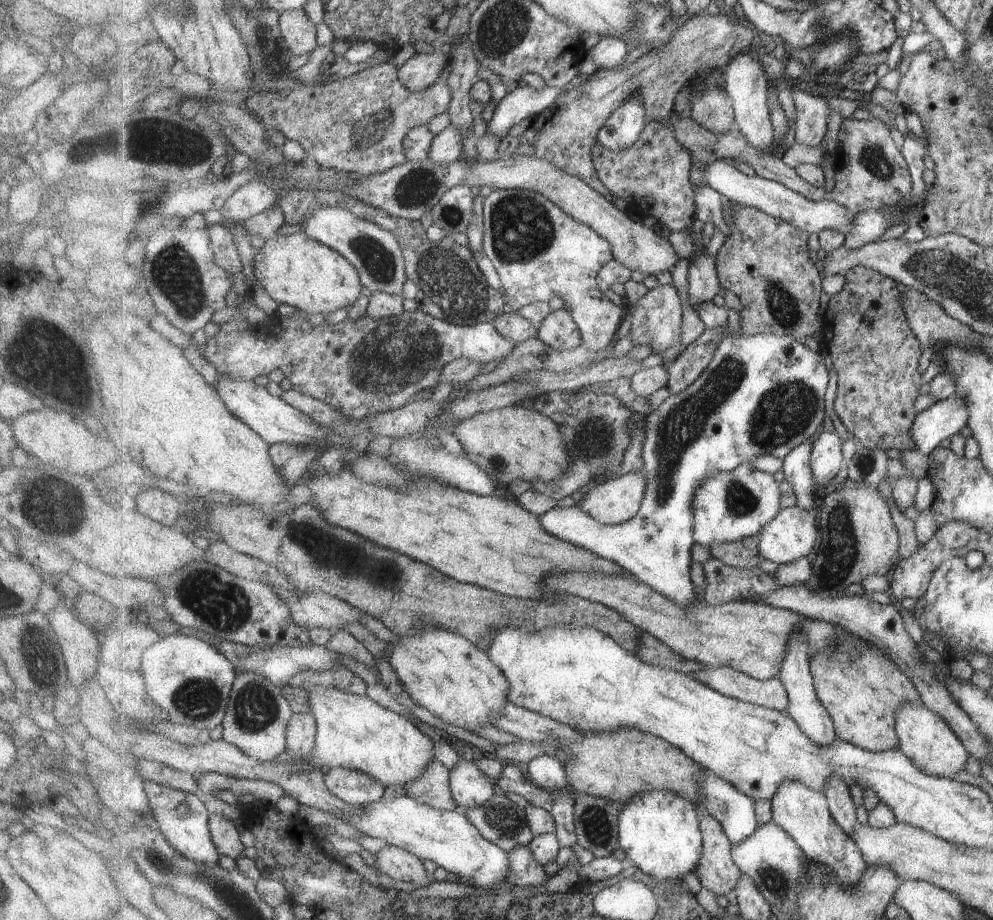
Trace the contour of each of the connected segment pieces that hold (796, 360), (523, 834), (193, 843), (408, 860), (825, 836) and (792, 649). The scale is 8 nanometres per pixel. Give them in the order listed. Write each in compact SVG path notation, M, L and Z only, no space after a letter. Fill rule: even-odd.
M758 334L723 338L707 372L686 391L669 394L647 418L647 432L641 449L644 461L641 471L647 479L647 490L635 518L619 526L607 526L575 504L572 507L555 506L538 516L539 520L553 536L615 560L655 592L683 608L691 608L702 597L691 580L692 552L696 543L695 494L699 486L717 472L735 470L757 456L773 455L784 459L800 444L813 438L827 414L825 394L829 388L829 368L823 362L824 356L817 353L790 336Z
M501 792L489 804L469 808L465 813L487 840L498 844L505 852L529 846L535 838L527 824L525 810Z
M145 782L145 792L147 793L152 808L153 824L167 836L167 840L189 860L197 860L197 862L208 863L209 866L217 866L221 853L218 845L215 844L214 836L211 836L209 810L205 806L205 802L201 800L199 794L189 794L188 792L177 790L173 787L155 782ZM179 804L189 804L191 806L191 816L179 818L175 814L175 806Z
M387 845L375 856L376 867L387 879L393 878L393 880L407 882L414 889L423 888L436 879L425 871L423 859L415 856L415 853L407 852L407 849Z
M783 780L783 786L779 788L771 804L771 821L791 834L807 859L813 860L815 864L823 864L823 868L831 870L847 888L855 888L861 882L870 864L857 842L831 816L830 801L824 792L817 792L799 780Z
M801 632L791 636L791 644L787 646L787 658L783 662L782 671L779 672L779 679L786 685L790 697L790 707L788 714L795 718L799 728L802 728L807 736L813 738L817 744L835 744L840 740L835 732L833 717L819 700L816 691L816 682L810 668L809 640Z

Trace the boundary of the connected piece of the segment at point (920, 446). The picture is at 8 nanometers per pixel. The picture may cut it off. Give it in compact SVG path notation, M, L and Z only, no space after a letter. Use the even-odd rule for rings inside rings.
M957 394L921 411L914 427L911 428L917 452L929 456L945 438L959 434L965 426L968 426L970 418L971 412L967 402Z

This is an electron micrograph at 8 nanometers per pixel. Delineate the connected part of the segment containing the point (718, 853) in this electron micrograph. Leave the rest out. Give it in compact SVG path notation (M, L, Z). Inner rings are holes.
M703 813L700 817L703 838L703 858L695 874L703 888L716 896L736 890L742 879L742 869L734 861L732 844L726 829L715 817Z

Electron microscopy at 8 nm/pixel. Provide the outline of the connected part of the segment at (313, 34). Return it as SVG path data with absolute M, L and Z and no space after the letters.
M302 9L282 12L280 27L293 55L307 54L317 48L318 25L313 24Z

